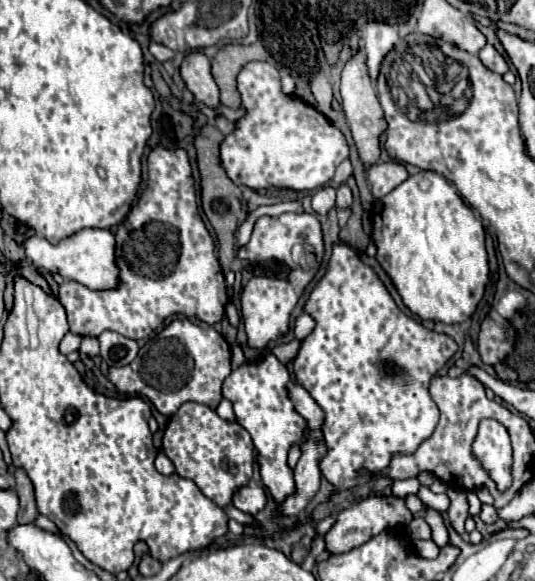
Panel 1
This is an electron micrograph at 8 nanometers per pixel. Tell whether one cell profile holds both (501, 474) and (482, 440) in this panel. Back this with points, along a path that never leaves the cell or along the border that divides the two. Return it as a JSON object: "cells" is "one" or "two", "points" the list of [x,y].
{"cells":"one","points":[[494,456]]}

